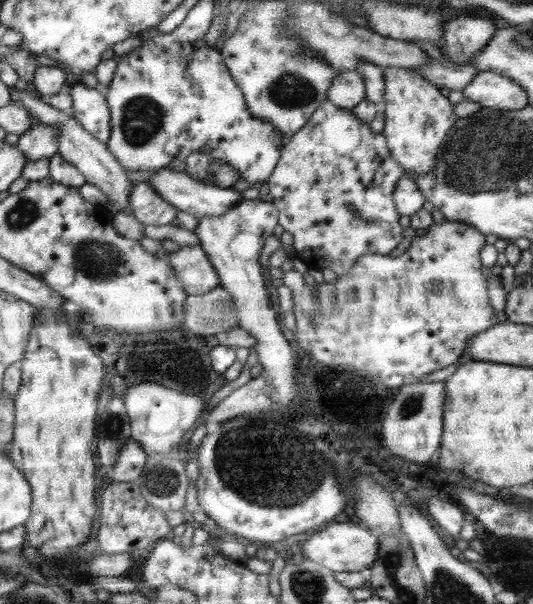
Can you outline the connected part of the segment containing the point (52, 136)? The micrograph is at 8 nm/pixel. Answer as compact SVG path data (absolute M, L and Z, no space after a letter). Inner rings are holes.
M36 123L32 128L19 135L18 147L24 151L28 160L50 158L58 153L58 138L60 129L56 125L40 125Z

